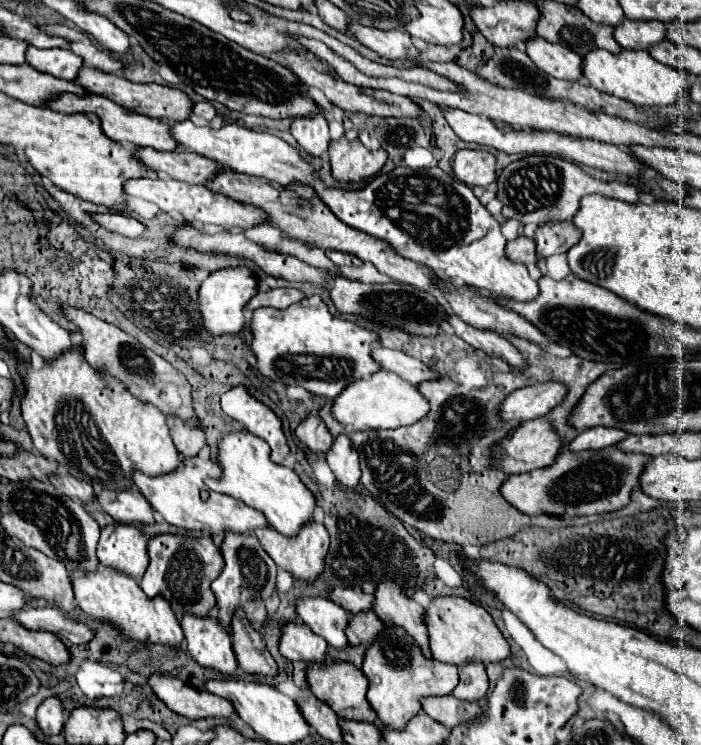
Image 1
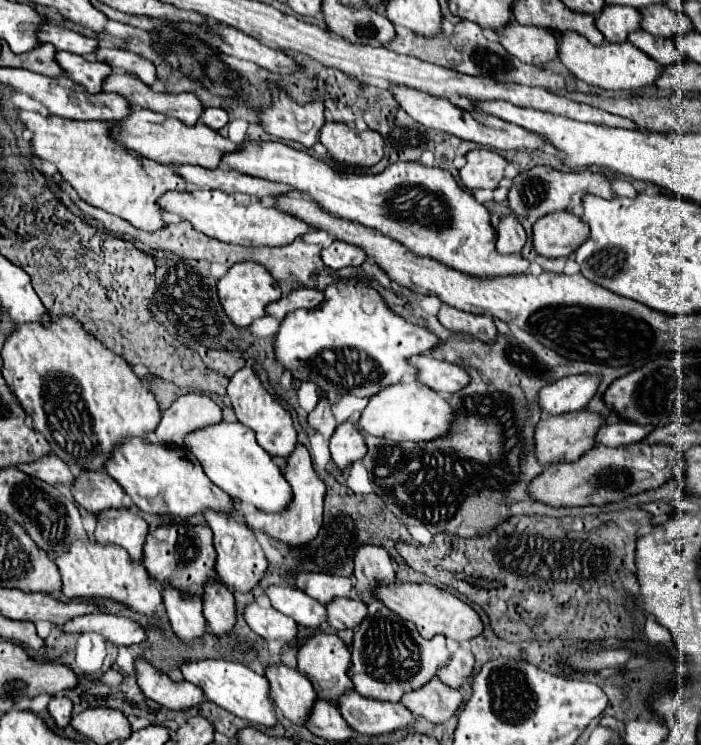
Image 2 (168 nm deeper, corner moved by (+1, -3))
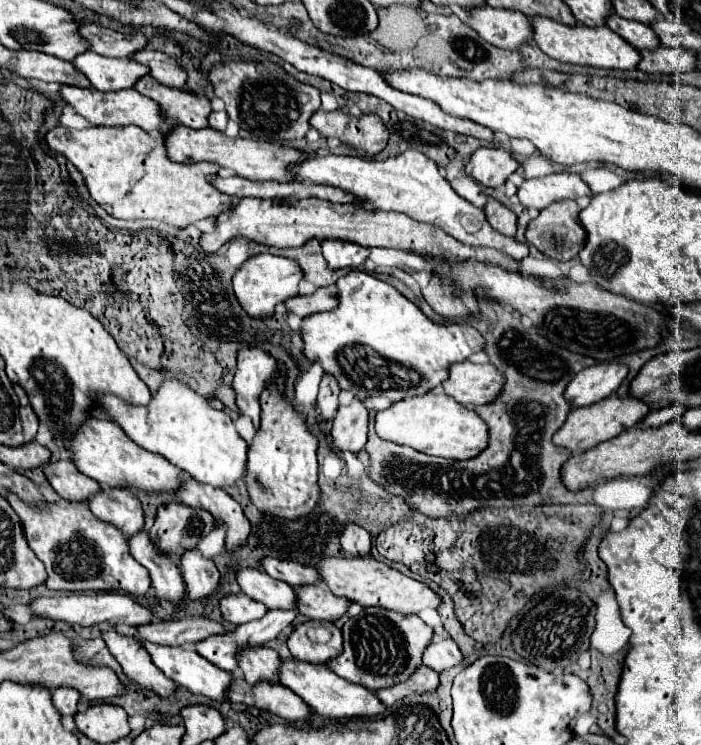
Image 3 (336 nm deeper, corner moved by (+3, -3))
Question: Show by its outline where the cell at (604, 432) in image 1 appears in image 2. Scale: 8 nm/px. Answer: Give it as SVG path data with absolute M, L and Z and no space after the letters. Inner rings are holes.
M612 422L606 424L604 428L600 428L598 436L596 436L596 444L606 444L606 446L624 446L624 444L632 444L632 442L640 442L644 440L650 432L654 430L654 426L644 426L644 424L630 424L630 422Z

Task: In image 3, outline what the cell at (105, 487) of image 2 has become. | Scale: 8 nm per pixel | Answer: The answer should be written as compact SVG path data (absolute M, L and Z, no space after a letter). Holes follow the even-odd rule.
M58 460L54 464L48 464L44 466L44 474L48 476L52 488L64 498L64 500L70 500L70 502L80 502L80 504L86 504L90 496L102 492L102 486L84 476L76 464L72 464L72 460Z

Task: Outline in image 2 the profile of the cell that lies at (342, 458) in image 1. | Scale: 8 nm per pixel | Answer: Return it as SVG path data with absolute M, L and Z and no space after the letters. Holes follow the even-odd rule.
M342 422L330 438L332 460L340 470L348 468L352 462L366 456L366 440L364 434L352 422Z

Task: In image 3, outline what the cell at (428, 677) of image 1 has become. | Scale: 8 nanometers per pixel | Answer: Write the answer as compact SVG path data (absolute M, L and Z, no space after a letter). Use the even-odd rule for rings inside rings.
M378 606L364 608L356 618L350 618L344 628L344 652L328 662L328 668L340 678L360 684L372 692L406 682L418 666L422 654L434 640L434 630L418 616L400 616L398 612Z

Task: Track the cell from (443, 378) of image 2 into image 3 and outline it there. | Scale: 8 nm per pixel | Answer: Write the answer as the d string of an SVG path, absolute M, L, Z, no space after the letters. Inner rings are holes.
M464 360L464 362L450 364L448 374L450 376L440 386L448 396L452 396L462 406L476 406L476 404L484 404L488 400L494 400L496 392L500 392L500 388L502 388L502 376L492 364L472 364L468 360Z

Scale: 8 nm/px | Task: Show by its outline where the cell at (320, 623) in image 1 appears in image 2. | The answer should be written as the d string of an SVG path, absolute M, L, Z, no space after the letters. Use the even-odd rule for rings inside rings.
M268 586L266 588L266 596L268 596L270 604L278 612L294 618L296 624L320 626L320 624L326 622L326 608L324 608L324 604L320 604L318 600L306 596L298 588Z

